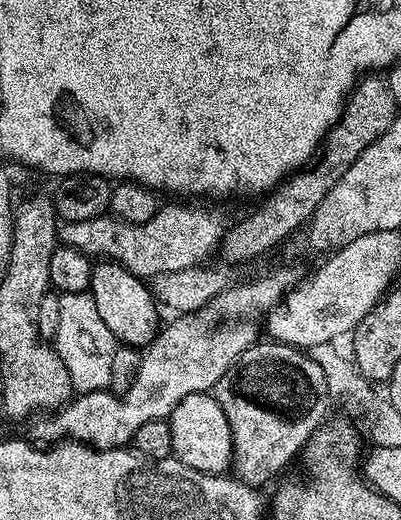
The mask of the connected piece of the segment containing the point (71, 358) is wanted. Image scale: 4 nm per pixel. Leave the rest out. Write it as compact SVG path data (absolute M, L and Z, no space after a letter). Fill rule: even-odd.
M81 297L70 302L64 312L64 321L59 325L55 349L67 365L71 375L74 392L103 391L109 387L111 381L111 357L115 357L115 349L119 346L117 338L103 325L103 317L95 309L92 297Z

